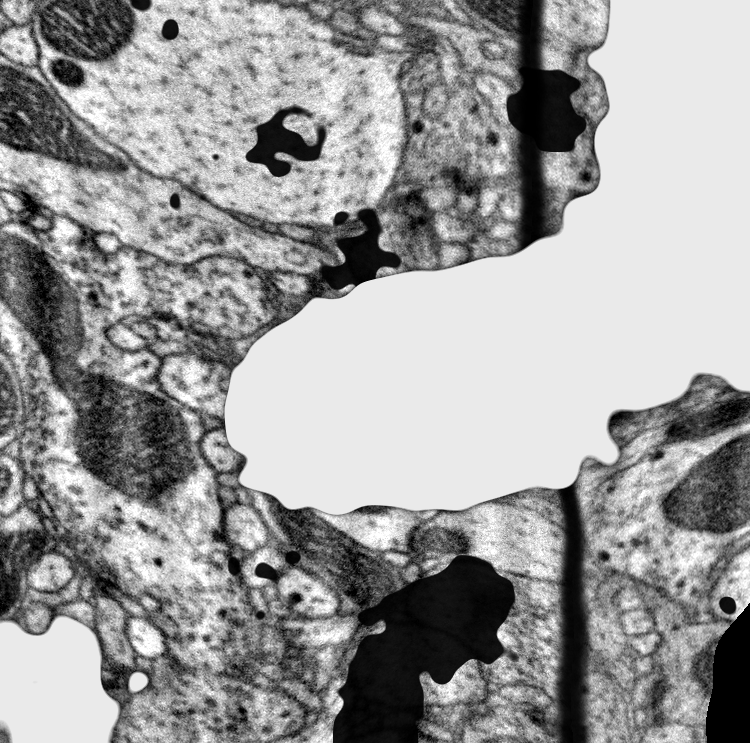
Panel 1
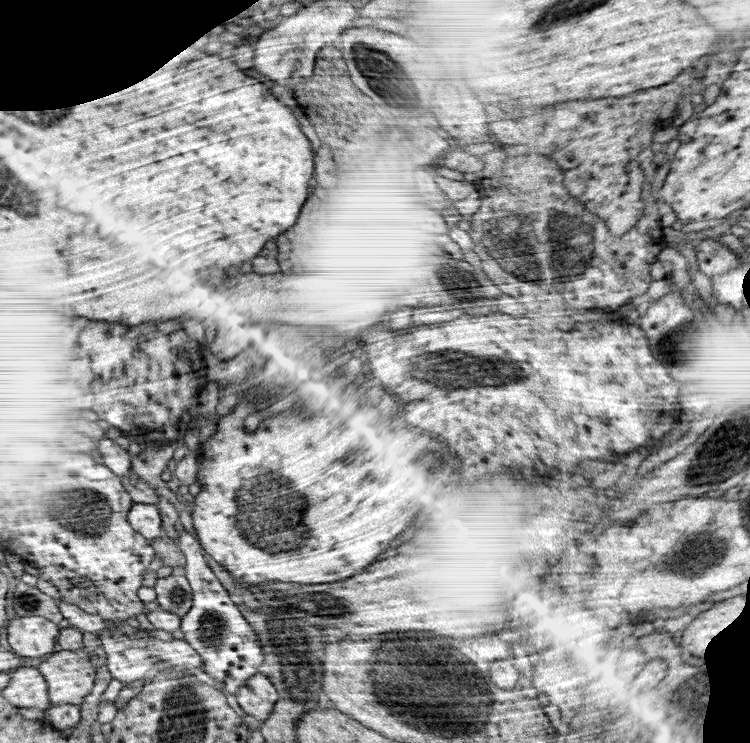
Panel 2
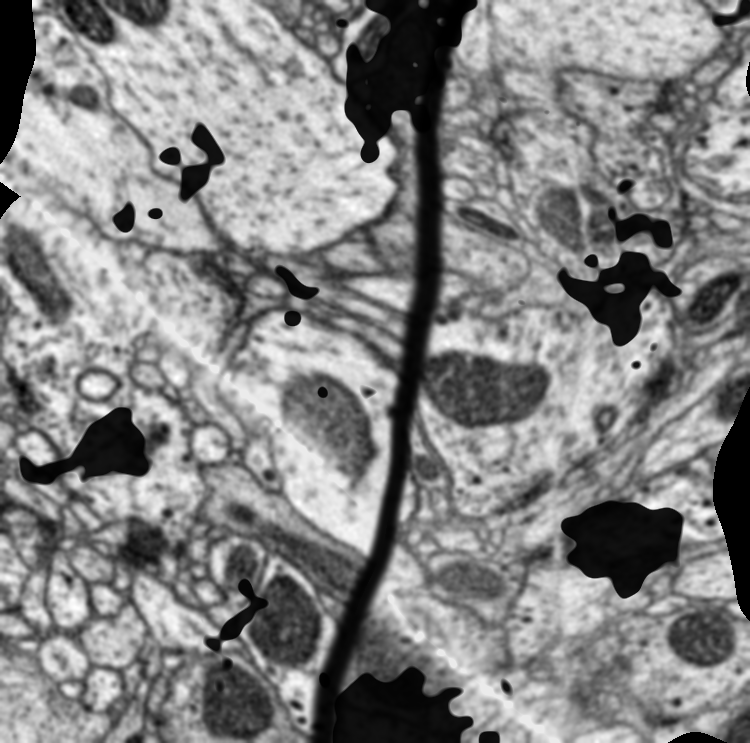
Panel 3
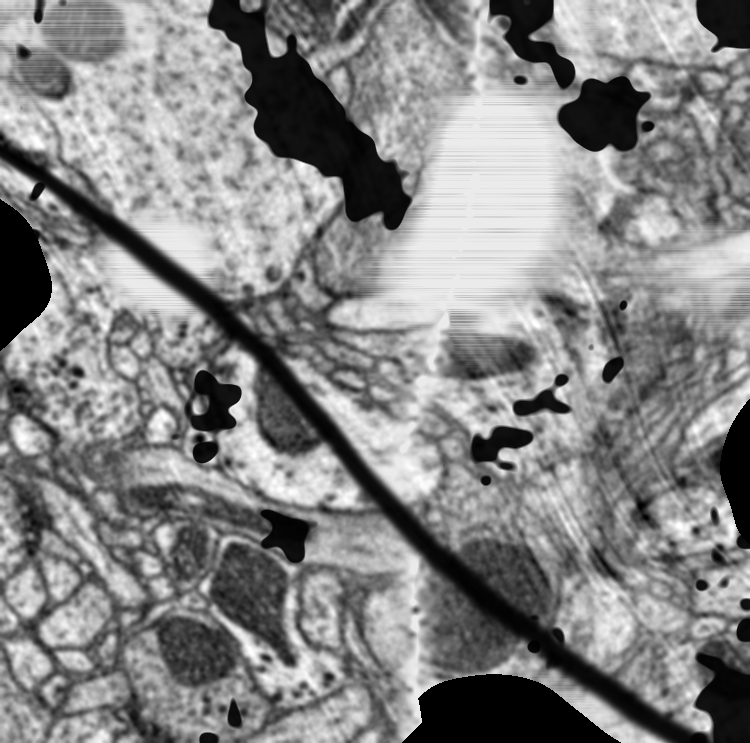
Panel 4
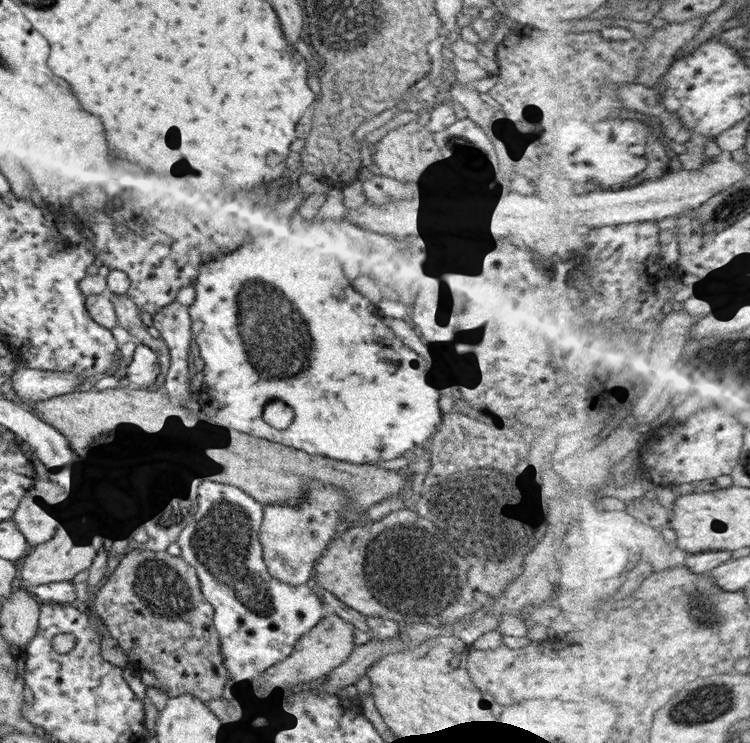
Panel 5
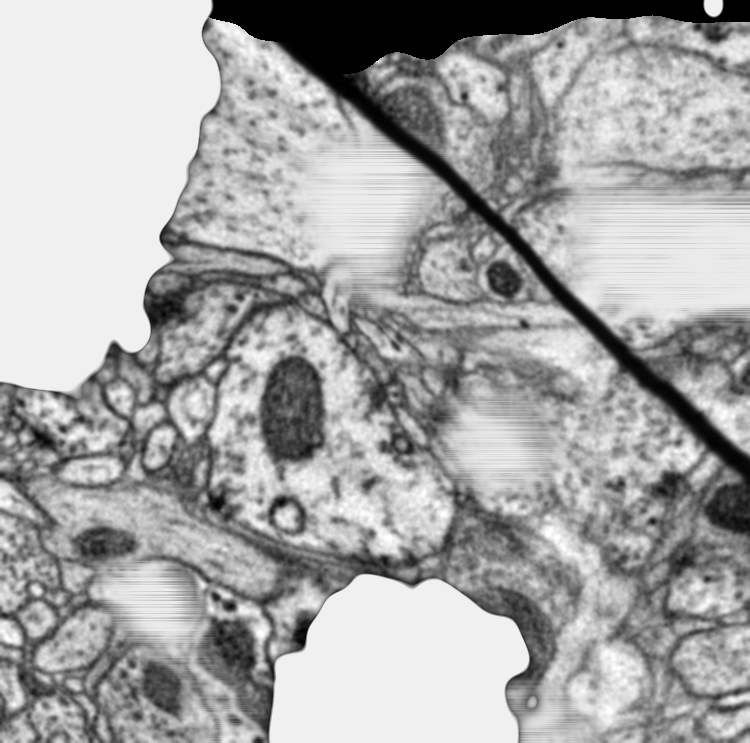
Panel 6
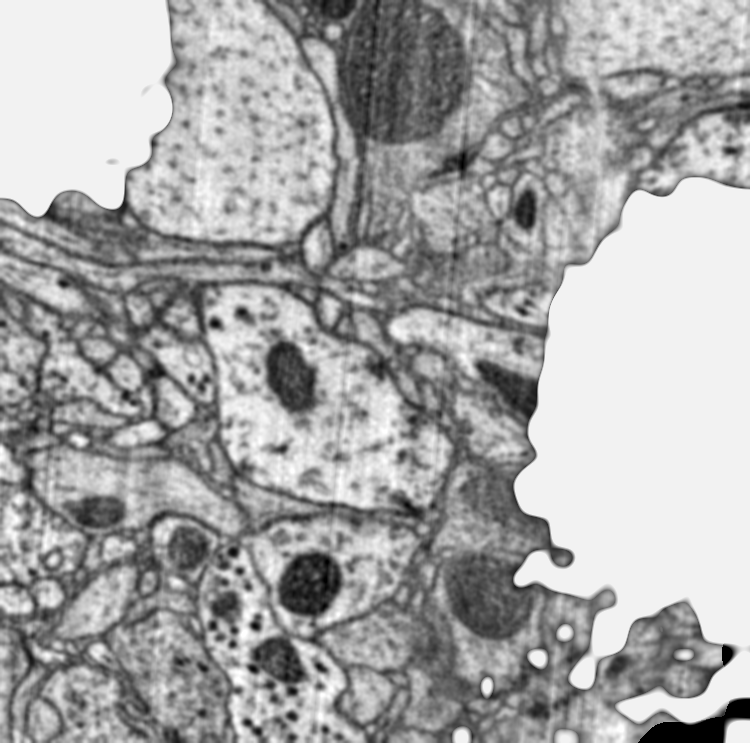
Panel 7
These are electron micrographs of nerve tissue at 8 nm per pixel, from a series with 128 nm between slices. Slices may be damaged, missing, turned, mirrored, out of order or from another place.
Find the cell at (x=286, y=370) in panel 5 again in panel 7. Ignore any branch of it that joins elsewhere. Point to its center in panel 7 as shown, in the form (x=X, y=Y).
(x=300, y=412)

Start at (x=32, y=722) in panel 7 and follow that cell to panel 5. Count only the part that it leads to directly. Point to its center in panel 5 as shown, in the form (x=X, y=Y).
(x=19, y=614)

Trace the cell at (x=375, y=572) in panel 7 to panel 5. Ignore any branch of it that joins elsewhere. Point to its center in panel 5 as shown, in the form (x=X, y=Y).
(x=291, y=538)

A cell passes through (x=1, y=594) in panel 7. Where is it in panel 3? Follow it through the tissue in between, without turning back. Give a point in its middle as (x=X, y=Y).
(x=68, y=604)

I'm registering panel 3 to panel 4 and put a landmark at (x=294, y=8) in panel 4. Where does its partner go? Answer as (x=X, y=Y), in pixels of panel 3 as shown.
(x=318, y=26)

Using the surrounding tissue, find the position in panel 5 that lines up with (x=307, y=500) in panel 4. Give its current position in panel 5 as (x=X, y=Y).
(x=286, y=448)

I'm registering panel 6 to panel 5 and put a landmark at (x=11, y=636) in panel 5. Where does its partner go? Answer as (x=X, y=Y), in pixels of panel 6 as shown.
(x=6, y=726)

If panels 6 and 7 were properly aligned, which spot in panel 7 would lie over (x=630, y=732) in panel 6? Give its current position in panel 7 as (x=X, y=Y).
(x=634, y=663)

